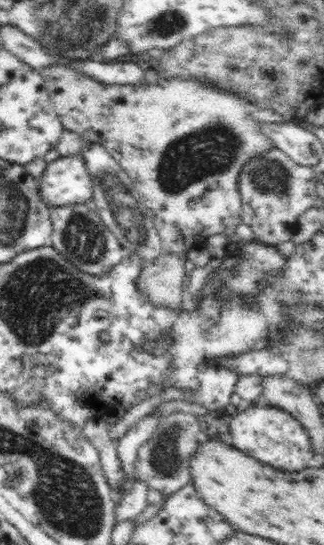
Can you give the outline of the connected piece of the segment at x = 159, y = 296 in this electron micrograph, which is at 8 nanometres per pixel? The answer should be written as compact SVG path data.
M164 252L163 255L159 256L152 263L145 265L136 278L136 288L138 291L145 296L150 298L148 301L155 306L161 308L178 309L181 306L181 296L183 294L183 276L185 276L185 260L186 257L183 255L177 255L173 253Z

